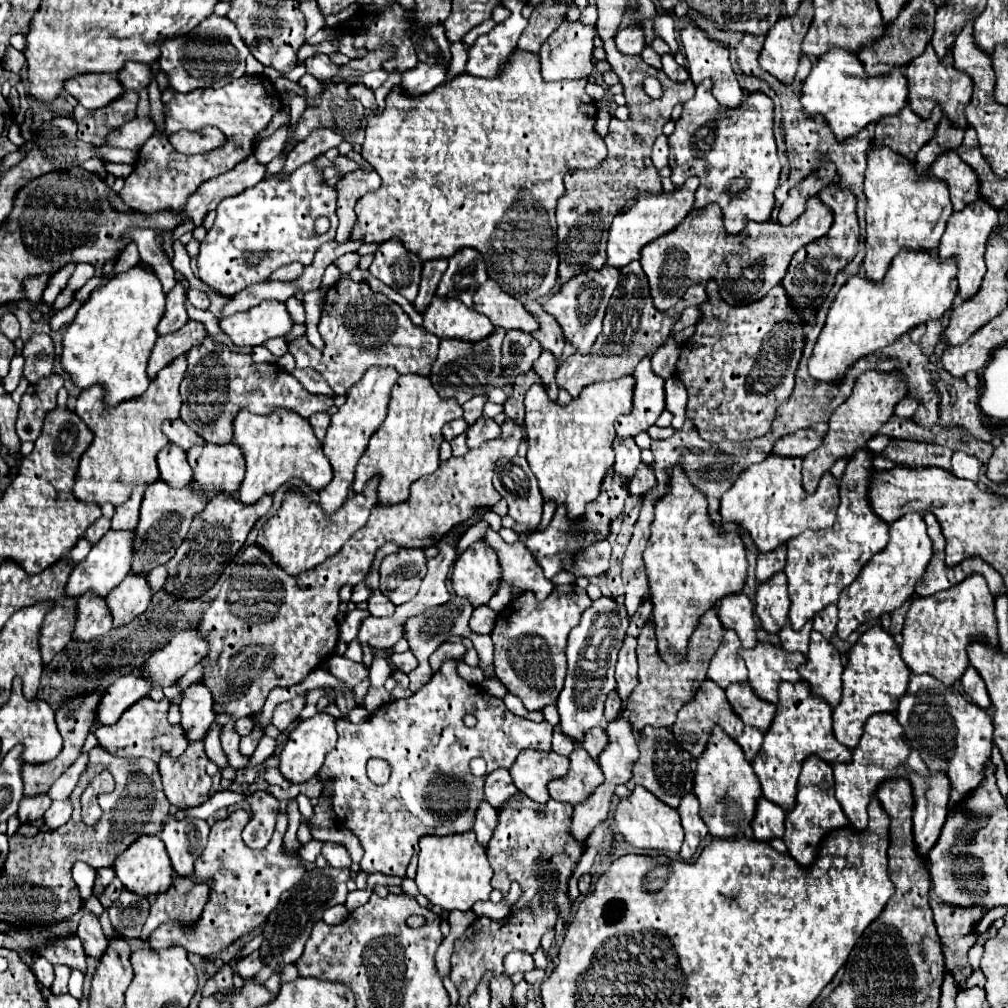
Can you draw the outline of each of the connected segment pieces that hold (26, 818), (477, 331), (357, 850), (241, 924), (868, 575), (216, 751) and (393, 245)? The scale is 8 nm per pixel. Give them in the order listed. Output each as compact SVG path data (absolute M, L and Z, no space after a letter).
M39 795L33 799L23 799L17 811L17 819L21 825L27 825L29 821L37 821L43 817L43 813L49 809L51 799L47 795Z
M437 295L423 313L423 327L439 339L459 339L467 343L477 343L495 329L493 323L475 309L461 305L461 301L441 299Z
M307 821L307 827L309 827L313 839L317 839L317 841L321 841L321 843L329 843L329 841L331 841L331 843L343 843L343 845L347 847L353 863L359 863L359 861L361 861L363 849L361 849L357 837L353 837L353 833L349 833L347 829L343 829L343 827L339 827L339 825L331 825L331 827L327 827L327 829L323 829L323 827L313 827L309 821Z
M237 809L229 817L219 819L211 825L209 843L205 845L201 857L195 861L192 875L197 879L197 883L211 882L209 901L201 913L201 919L191 929L181 929L175 921L157 927L147 941L151 949L159 951L169 945L179 945L185 951L191 951L205 959L215 957L239 937L259 929L269 917L269 913L277 907L281 893L297 885L297 881L301 881L305 873L301 857L297 853L289 853L283 849L287 815L277 813L275 833L271 837L271 843L265 849L249 849L243 843L241 831L249 819L251 815L247 811Z
M905 513L901 519L889 525L889 537L891 539L887 547L877 553L869 561L869 565L863 567L859 577L847 587L847 597L839 597L837 635L841 639L847 639L859 625L879 619L883 613L893 613L895 609L899 609L913 597L913 587L925 573L933 549L923 517L919 513Z
M213 723L207 737L205 737L205 753L209 757L209 761L213 761L219 769L225 769L225 753L221 749L221 743L219 743L219 727Z
M397 239L381 243L369 267L371 275L381 279L391 289L399 291L409 303L413 303L417 297L421 269L423 261L415 253L409 253Z

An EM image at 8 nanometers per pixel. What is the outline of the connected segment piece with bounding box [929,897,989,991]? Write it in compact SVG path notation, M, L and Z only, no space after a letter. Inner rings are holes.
M933 897L929 903L931 903L931 909L933 909L933 921L935 921L939 943L941 943L943 957L945 957L945 971L953 975L956 989L961 991L967 979L971 977L971 971L973 971L971 965L969 965L967 953L977 941L975 927L981 923L981 919L987 915L989 909L981 909L979 905L973 905L969 909L959 907L959 905L945 905L945 901L937 901L937 897Z

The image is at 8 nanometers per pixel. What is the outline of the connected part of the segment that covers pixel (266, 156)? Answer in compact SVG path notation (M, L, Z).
M281 126L272 136L261 140L254 149L257 161L267 165L280 154L287 139L289 126Z

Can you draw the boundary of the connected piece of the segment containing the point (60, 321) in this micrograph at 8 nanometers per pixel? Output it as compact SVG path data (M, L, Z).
M73 299L73 301L71 301L67 307L65 307L65 309L57 311L57 313L55 313L55 317L51 317L51 321L49 321L51 331L57 331L57 329L61 329L63 325L71 323L77 311L79 311L79 305L75 305L75 299Z

